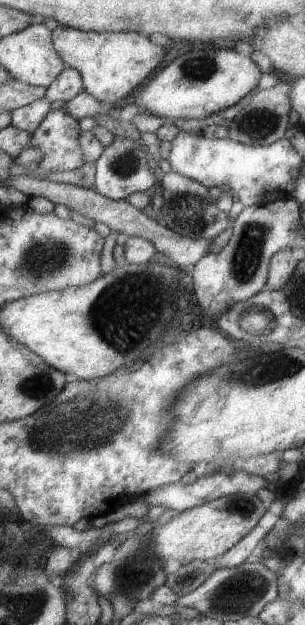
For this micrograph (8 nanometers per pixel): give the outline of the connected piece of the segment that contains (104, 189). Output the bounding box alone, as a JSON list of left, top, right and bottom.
[95,136,156,201]

